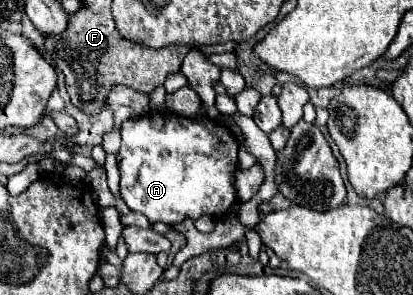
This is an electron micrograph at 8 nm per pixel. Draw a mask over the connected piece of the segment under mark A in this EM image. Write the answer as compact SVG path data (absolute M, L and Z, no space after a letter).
M155 113L139 119L129 119L121 123L121 147L119 147L119 191L123 201L131 211L143 213L151 223L171 223L177 225L183 219L197 221L201 215L225 217L229 207L237 201L233 189L233 173L237 171L237 149L239 143L229 131L229 127L215 123L213 119L187 119L175 113Z

